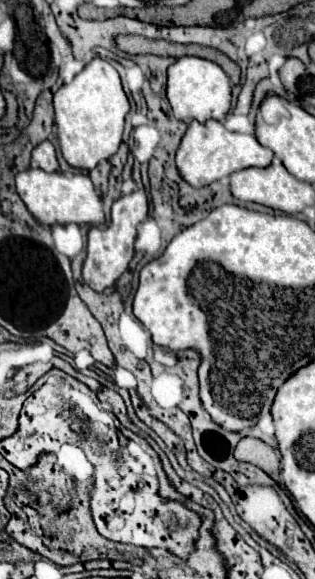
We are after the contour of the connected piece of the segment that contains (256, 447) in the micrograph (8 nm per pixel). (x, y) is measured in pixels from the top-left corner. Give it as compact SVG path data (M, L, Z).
M242 438L234 450L234 456L242 462L250 462L262 468L268 476L272 476L278 482L278 452L262 440Z

